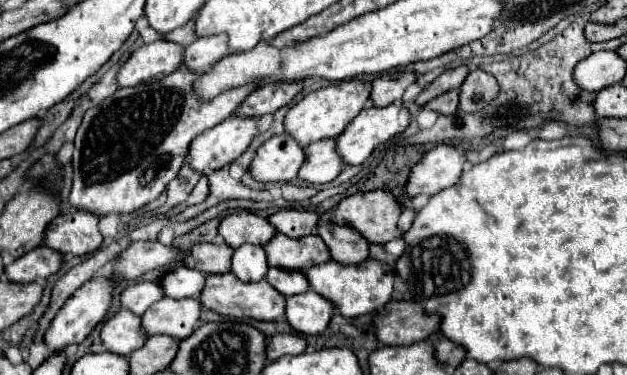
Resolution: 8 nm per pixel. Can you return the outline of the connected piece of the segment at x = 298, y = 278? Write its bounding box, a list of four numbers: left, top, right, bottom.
[265,269,309,297]

